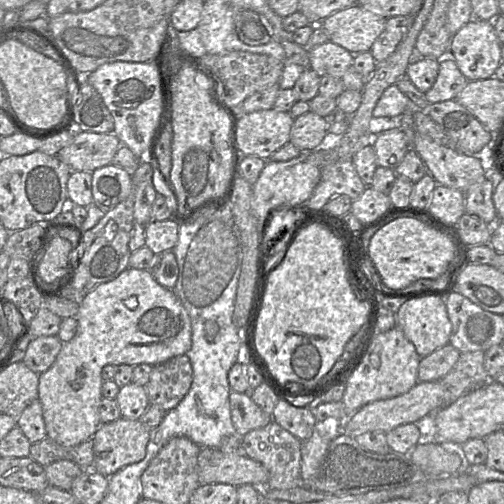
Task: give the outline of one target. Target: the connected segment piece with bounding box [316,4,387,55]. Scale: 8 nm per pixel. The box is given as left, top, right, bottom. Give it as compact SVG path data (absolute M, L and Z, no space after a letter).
M354 4L333 13L316 25L326 30L329 41L356 55L370 51L383 31L386 19L374 10Z

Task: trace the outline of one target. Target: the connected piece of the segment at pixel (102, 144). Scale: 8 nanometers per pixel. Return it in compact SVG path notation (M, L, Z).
M74 131L72 143L61 149L56 156L70 171L92 173L111 164L121 145L113 132L100 134Z

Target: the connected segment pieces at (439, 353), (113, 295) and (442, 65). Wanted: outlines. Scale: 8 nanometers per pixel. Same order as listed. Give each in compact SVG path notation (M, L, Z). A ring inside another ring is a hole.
M448 343L430 355L422 357L418 366L418 382L441 380L454 367L460 354L456 348Z
M127 267L115 279L97 285L80 299L74 317L77 330L74 337L62 343L54 363L39 374L38 399L42 405L47 437L66 447L91 439L101 425L99 418L102 369L106 365L158 365L186 354L192 345L191 320L173 289L161 286L150 271Z
M448 55L440 59L438 74L432 87L425 93L428 103L454 100L468 80Z

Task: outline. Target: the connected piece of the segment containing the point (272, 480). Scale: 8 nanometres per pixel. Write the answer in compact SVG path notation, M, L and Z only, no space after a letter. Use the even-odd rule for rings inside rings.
M275 421L262 428L254 429L241 437L243 453L261 463L268 471L266 486L269 489L287 490L304 486L301 478L301 444L302 441L282 428Z

